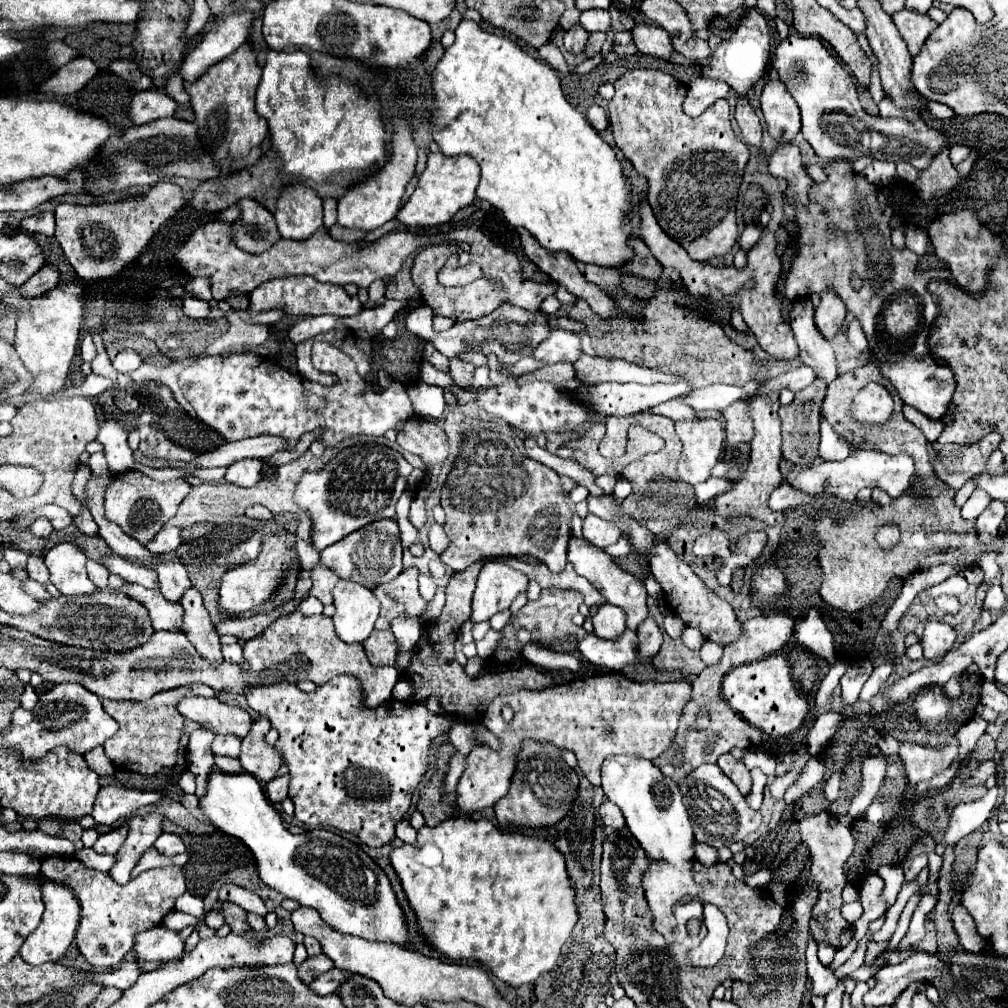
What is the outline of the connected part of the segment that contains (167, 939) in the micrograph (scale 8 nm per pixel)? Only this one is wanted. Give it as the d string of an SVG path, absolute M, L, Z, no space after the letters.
M158 926L140 932L132 952L140 962L170 962L182 956L184 940L178 932L170 932L164 926Z

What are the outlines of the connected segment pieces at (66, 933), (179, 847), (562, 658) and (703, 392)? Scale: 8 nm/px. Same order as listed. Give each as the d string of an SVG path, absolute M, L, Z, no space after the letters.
M44 882L42 884L42 900L46 904L44 916L40 926L26 938L26 942L20 948L20 956L28 962L28 964L44 964L44 962L56 962L62 960L62 956L66 954L68 946L74 940L74 932L78 928L80 922L80 902L76 900L74 892L64 886L64 884L56 884L56 882Z
M164 832L164 834L156 840L154 846L156 846L158 852L164 854L164 856L174 856L174 854L186 852L186 846L184 846L184 842L182 842L182 838L180 838L178 834L166 834L166 832Z
M532 643L524 647L522 656L530 664L536 665L538 668L544 668L544 670L572 670L572 672L578 672L580 666L582 666L582 662L572 654L556 654L556 652L544 650L544 648Z
M756 382L746 384L744 388L738 386L708 386L708 388L700 388L700 390L692 390L686 396L680 396L678 400L682 400L684 404L692 406L694 410L724 410L728 404L736 402L736 400L746 400L750 396L758 394L758 386Z

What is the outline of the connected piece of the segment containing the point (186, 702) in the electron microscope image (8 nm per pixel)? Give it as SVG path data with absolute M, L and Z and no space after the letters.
M186 696L178 704L178 712L184 718L190 718L216 734L238 734L246 736L250 726L248 710L240 706L228 706L218 698L202 698L202 696Z

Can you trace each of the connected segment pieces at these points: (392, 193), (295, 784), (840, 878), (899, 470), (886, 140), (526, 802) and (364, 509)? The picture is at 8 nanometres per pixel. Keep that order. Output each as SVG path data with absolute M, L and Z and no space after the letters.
M394 120L394 136L392 136L392 156L390 156L390 164L386 164L374 178L368 178L362 184L356 184L354 188L350 188L344 198L338 202L338 224L346 226L346 228L358 228L364 232L372 232L380 226L384 226L386 222L396 218L396 212L402 204L402 196L406 192L406 184L410 180L410 176L414 174L414 166L416 166L416 144L410 136L410 126L402 120Z
M336 676L334 680L330 680L328 684L320 686L316 692L312 694L306 694L302 692L296 684L274 684L274 686L248 686L246 692L244 692L246 700L248 700L248 708L258 712L258 714L264 714L268 716L272 728L278 730L280 738L276 742L276 750L280 752L284 764L288 766L288 774L290 774L290 798L296 806L296 812L294 816L298 818L300 824L306 824L310 828L322 828L322 826L330 826L330 828L336 828L336 830L342 830L342 832L350 832L350 834L356 834L366 846L384 846L386 842L390 842L394 838L394 826L398 820L404 818L404 814L408 812L410 808L410 800L412 800L412 792L416 790L422 774L426 772L426 766L428 766L428 750L430 750L430 744L434 738L438 738L440 734L444 734L446 730L450 730L450 720L448 718L440 718L440 716L434 716L432 712L428 712L428 708L424 708L422 704L414 704L414 702L400 702L400 700L388 700L376 708L368 708L364 704L364 688L360 686L360 682L354 678L354 676Z
M822 812L816 816L808 816L800 820L800 832L802 832L802 842L808 844L810 848L810 880L816 884L820 896L818 902L812 908L812 920L810 920L810 934L816 942L828 942L834 948L842 948L852 940L852 928L850 924L840 916L842 908L842 890L846 886L844 878L844 862L850 858L854 850L854 838L848 826L844 826L836 816Z
M856 450L842 462L816 462L810 468L804 468L802 474L790 482L794 488L800 492L808 494L818 494L818 492L828 492L840 500L854 500L858 492L866 488L882 488L888 492L888 496L896 498L904 490L910 488L910 478L914 474L914 460L906 452L898 454L884 454L884 452L874 452L874 450Z
M788 34L776 52L772 66L778 70L780 80L784 80L788 92L794 96L802 110L802 134L814 148L814 152L824 160L858 160L860 156L872 156L876 160L906 160L914 168L926 168L934 154L948 140L942 132L926 126L924 120L914 124L902 118L882 118L868 114L858 100L858 86L848 68L832 56L820 38Z
M526 740L516 774L512 778L510 792L494 806L500 826L526 826L526 828L550 828L558 824L578 798L578 774L562 760L560 750L548 742Z
M374 442L342 448L324 468L306 470L296 484L294 500L312 522L310 542L318 552L350 532L382 518L394 518L394 504L404 492L412 466L400 452Z

